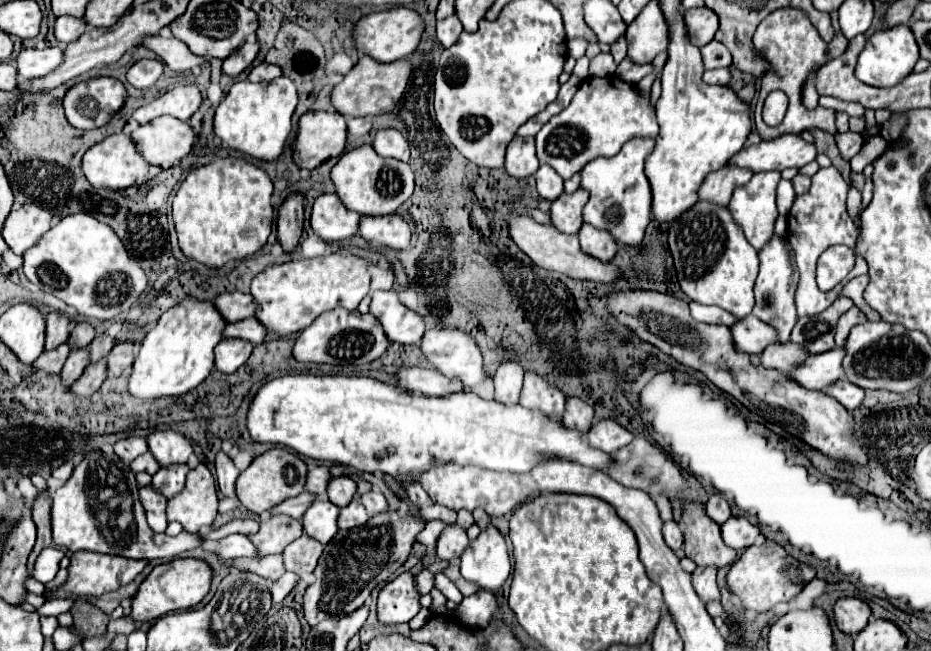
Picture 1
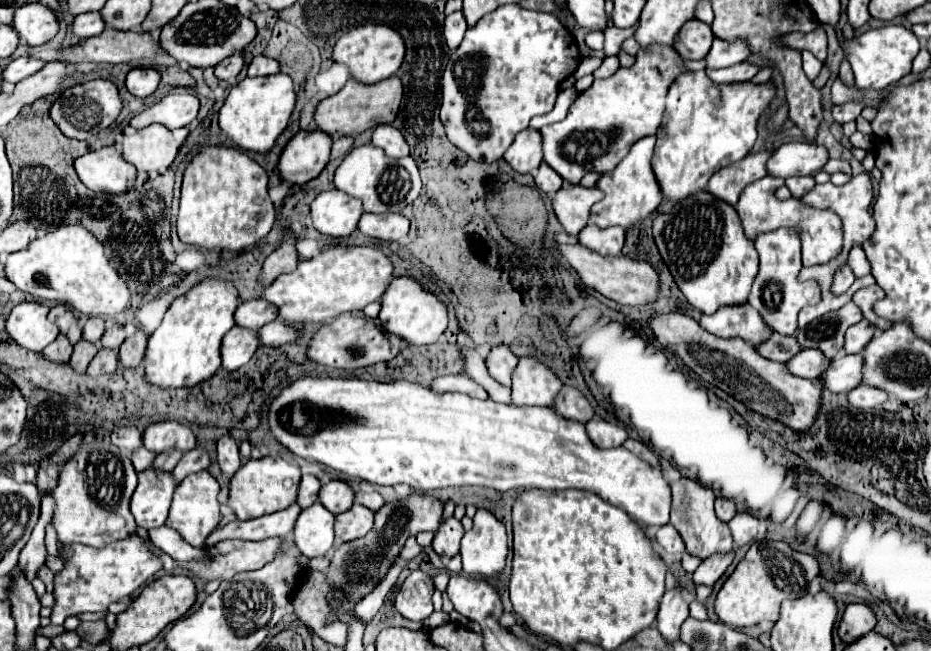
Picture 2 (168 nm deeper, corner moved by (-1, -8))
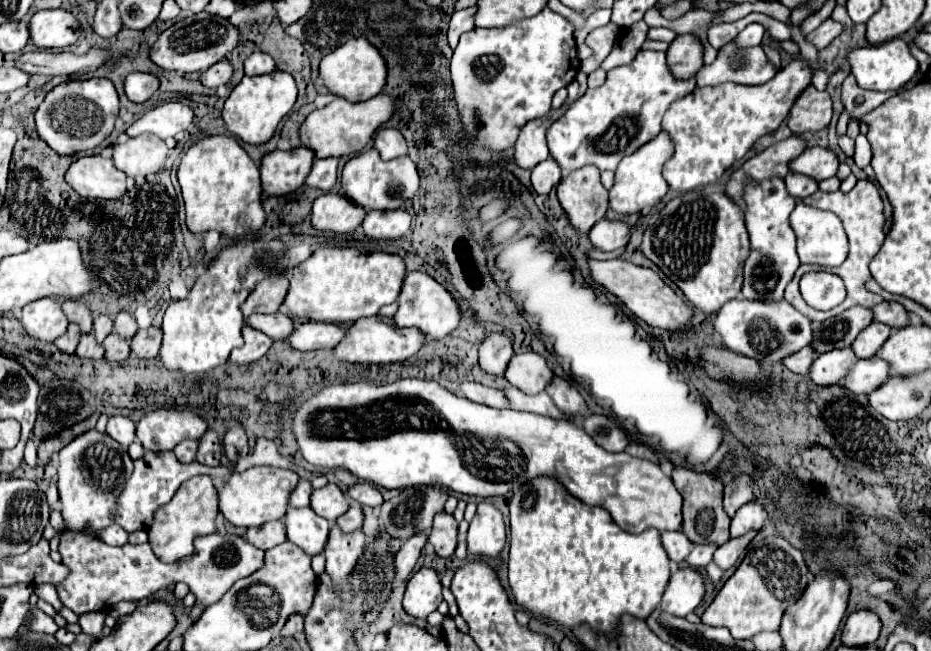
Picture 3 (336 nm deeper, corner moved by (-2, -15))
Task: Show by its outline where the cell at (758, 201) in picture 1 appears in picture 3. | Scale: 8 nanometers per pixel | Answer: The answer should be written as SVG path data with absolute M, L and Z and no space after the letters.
M798 202L794 212L790 214L790 226L792 226L792 230L796 232L796 238L798 238L798 256L800 256L802 264L816 264L816 266L834 268L834 266L840 266L846 260L848 238L846 238L842 220L836 214L818 210L818 208L808 206L804 202Z

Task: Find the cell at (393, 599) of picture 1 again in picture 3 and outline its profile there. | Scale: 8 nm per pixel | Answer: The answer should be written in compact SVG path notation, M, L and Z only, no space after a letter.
M420 568L406 586L404 592L404 610L414 616L426 620L430 612L438 608L442 602L442 584L438 574L432 568Z

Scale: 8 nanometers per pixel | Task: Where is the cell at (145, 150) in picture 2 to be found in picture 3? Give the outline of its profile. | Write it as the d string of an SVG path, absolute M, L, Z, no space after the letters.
M140 134L136 138L128 138L124 144L116 144L112 156L114 166L132 178L160 172L166 158L166 142L152 134Z

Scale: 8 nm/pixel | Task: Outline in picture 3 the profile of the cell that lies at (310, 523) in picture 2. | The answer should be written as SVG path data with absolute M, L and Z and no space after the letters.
M312 508L288 510L284 516L288 540L300 546L308 556L324 552L330 534L330 522L318 516Z

